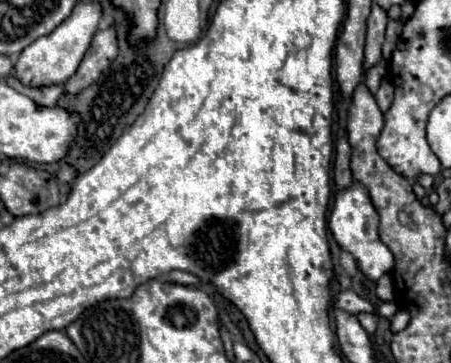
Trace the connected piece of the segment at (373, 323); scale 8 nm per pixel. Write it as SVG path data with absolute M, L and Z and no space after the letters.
M358 313L356 317L358 317L360 325L364 327L364 331L366 331L370 337L374 337L376 327L378 327L378 317L376 317L376 315L372 315L372 313Z

